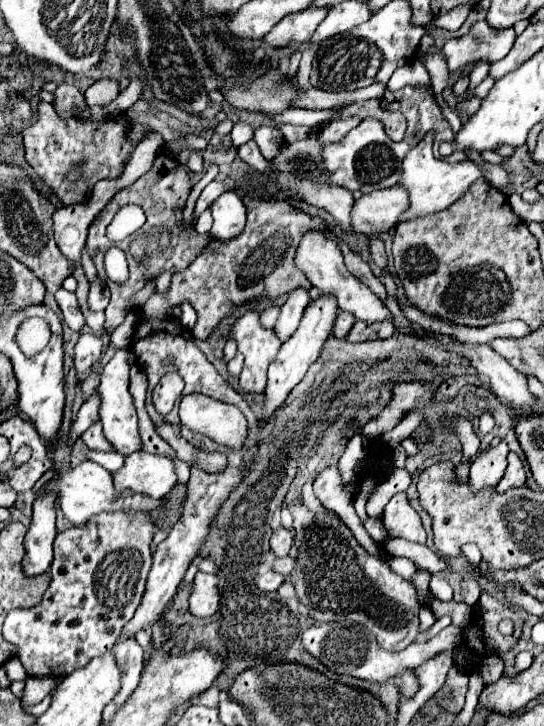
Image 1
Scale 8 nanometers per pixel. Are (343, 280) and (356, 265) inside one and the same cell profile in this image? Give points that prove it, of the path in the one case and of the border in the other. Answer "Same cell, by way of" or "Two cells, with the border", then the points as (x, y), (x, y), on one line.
Two cells, with the border (342, 239), (341, 249), (345, 258), (346, 268), (362, 284), (370, 288), (376, 296), (379, 296), (379, 299), (384, 303)

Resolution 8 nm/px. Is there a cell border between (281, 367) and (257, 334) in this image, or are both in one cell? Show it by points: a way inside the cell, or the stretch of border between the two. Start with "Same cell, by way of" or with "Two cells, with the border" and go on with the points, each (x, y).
Two cells, with the border (264, 394), (267, 386), (267, 371), (269, 365), (274, 361), (274, 358), (278, 355), (278, 352), (282, 347), (283, 341)

